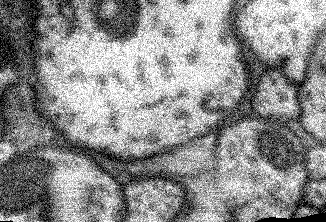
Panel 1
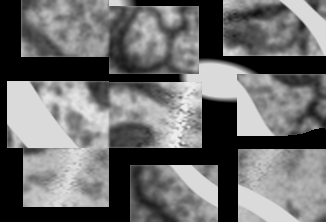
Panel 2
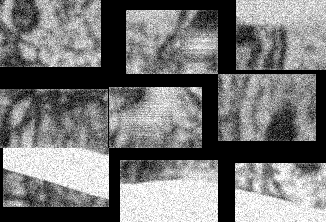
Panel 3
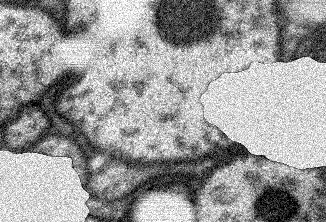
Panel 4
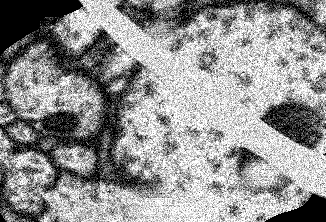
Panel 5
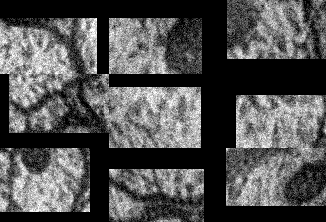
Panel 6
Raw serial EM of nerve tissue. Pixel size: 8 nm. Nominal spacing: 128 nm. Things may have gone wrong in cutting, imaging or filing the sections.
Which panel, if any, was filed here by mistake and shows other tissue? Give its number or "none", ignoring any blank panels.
3

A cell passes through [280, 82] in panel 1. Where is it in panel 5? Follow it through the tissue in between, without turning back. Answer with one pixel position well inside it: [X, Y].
[76, 157]

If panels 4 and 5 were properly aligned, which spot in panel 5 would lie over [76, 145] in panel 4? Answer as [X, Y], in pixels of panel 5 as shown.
[107, 114]

